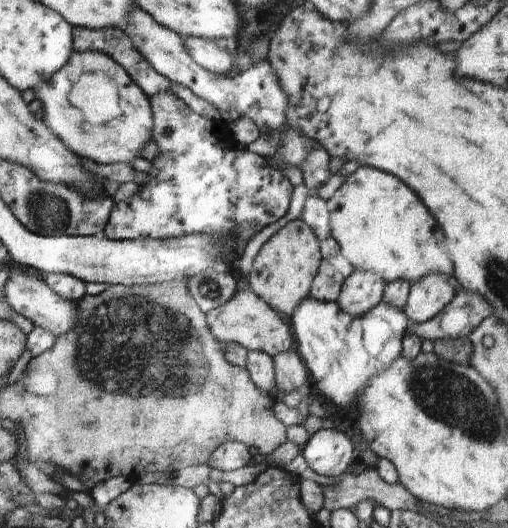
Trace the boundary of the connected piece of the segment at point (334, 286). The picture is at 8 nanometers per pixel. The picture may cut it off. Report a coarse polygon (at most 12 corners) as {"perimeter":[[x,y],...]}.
{"perimeter":[[331,235],[320,241],[321,264],[309,296],[337,301],[355,269]]}

